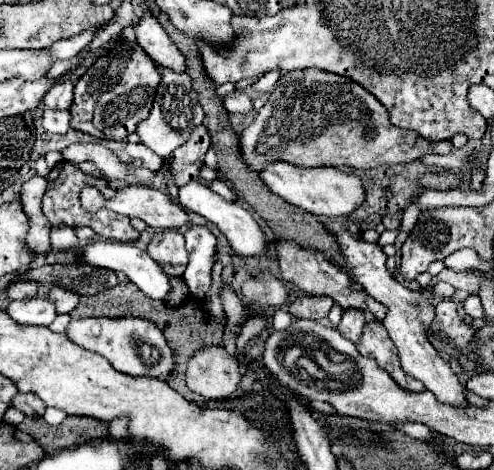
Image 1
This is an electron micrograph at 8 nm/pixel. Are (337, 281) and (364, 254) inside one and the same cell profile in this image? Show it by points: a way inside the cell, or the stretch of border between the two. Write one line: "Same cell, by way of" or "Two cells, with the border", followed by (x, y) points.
Two cells, with the border (337, 264), (339, 265), (339, 268), (342, 268), (343, 270), (347, 271), (347, 274), (349, 274), (349, 276), (354, 280), (354, 282)

